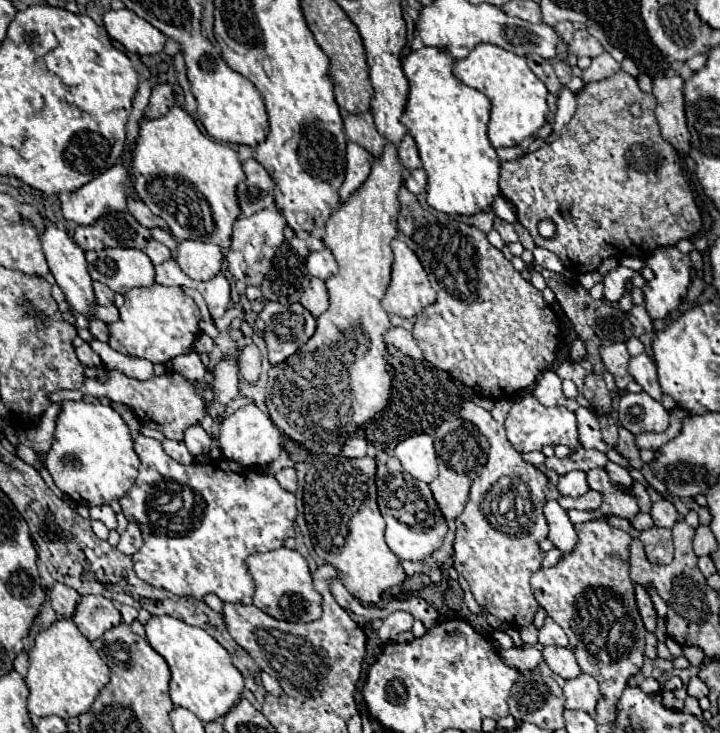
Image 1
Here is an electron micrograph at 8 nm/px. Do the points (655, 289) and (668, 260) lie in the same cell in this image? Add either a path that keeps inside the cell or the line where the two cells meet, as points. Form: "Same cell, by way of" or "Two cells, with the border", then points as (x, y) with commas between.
Same cell, by way of (661, 275)

